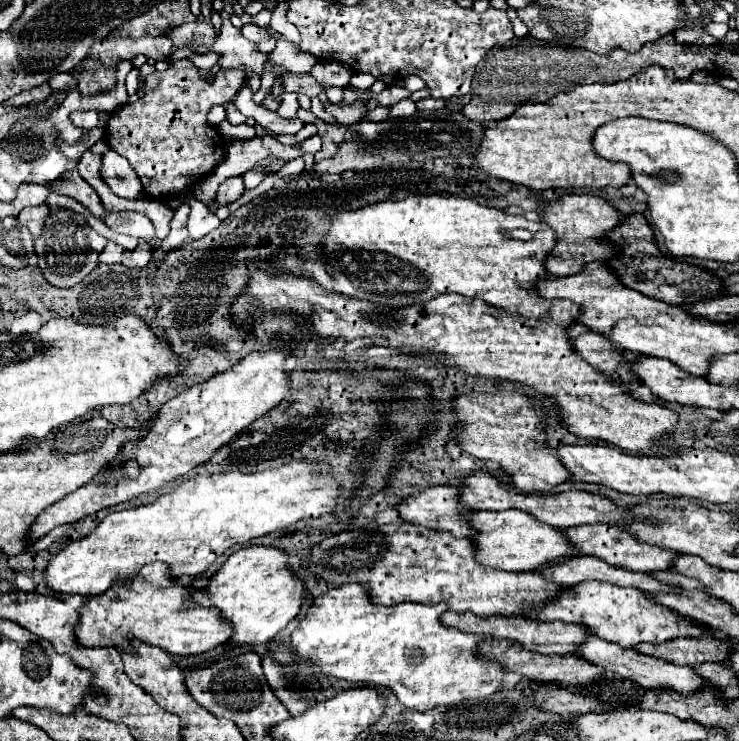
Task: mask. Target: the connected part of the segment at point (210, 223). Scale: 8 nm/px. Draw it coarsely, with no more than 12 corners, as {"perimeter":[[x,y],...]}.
{"perimeter":[[192,201],[188,231],[192,239],[204,237],[220,219],[198,201]]}

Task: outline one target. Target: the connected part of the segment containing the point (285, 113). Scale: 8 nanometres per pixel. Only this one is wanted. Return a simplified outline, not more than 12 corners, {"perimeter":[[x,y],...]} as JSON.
{"perimeter":[[283,93],[277,113],[284,118],[296,116],[298,94]]}

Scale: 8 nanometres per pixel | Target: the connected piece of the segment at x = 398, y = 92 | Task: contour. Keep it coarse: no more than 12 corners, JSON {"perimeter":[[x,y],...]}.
{"perimeter":[[388,85],[376,95],[378,105],[398,103],[410,97],[410,91],[398,85]]}

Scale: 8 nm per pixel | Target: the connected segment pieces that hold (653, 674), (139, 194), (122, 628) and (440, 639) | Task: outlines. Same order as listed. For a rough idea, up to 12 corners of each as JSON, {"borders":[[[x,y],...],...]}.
{"borders":[[[588,637],[576,657],[640,687],[688,695],[706,685],[692,667]],[[104,153],[102,179],[118,197],[142,199],[128,159]],[[168,567],[84,603],[82,647],[132,651],[126,639],[174,655],[222,645],[216,609],[186,609],[192,589]],[[312,601],[290,649],[428,711],[500,689],[440,603]]]}

